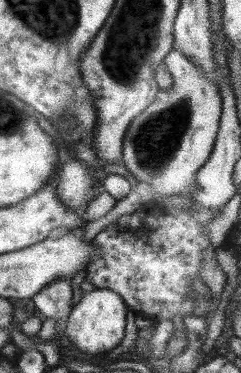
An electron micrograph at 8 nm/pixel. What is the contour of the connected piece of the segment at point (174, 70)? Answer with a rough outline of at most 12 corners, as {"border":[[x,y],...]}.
{"border":[[173,47],[173,84],[127,127],[126,171],[157,201],[198,189],[218,87]]}

